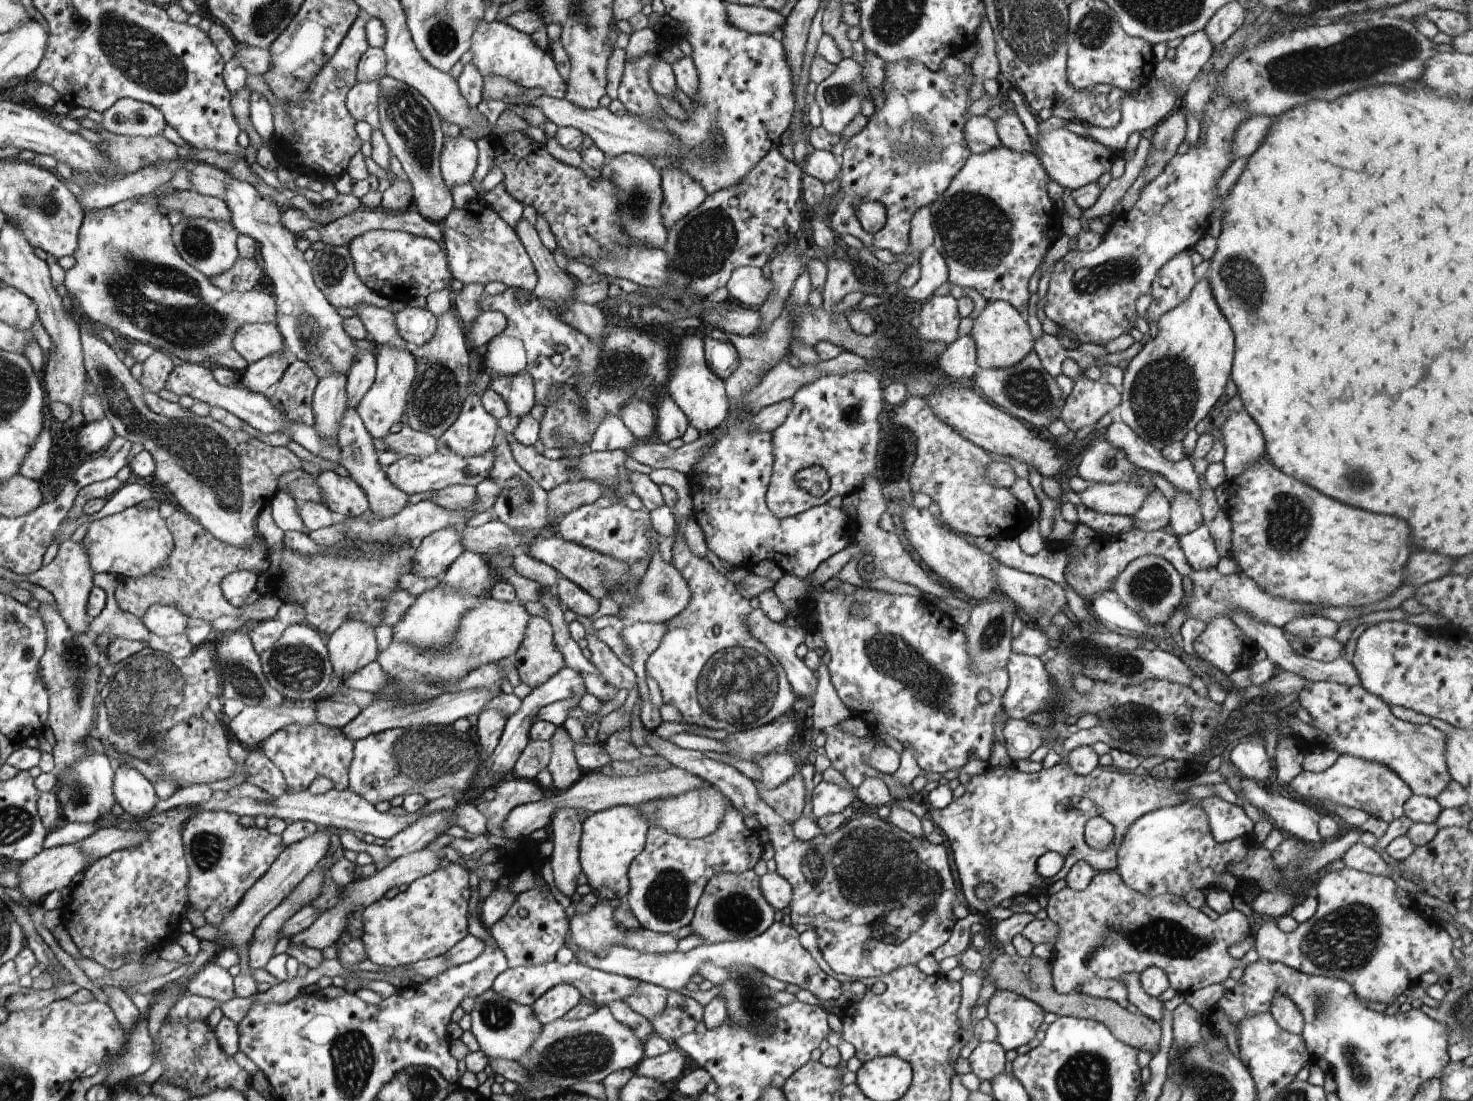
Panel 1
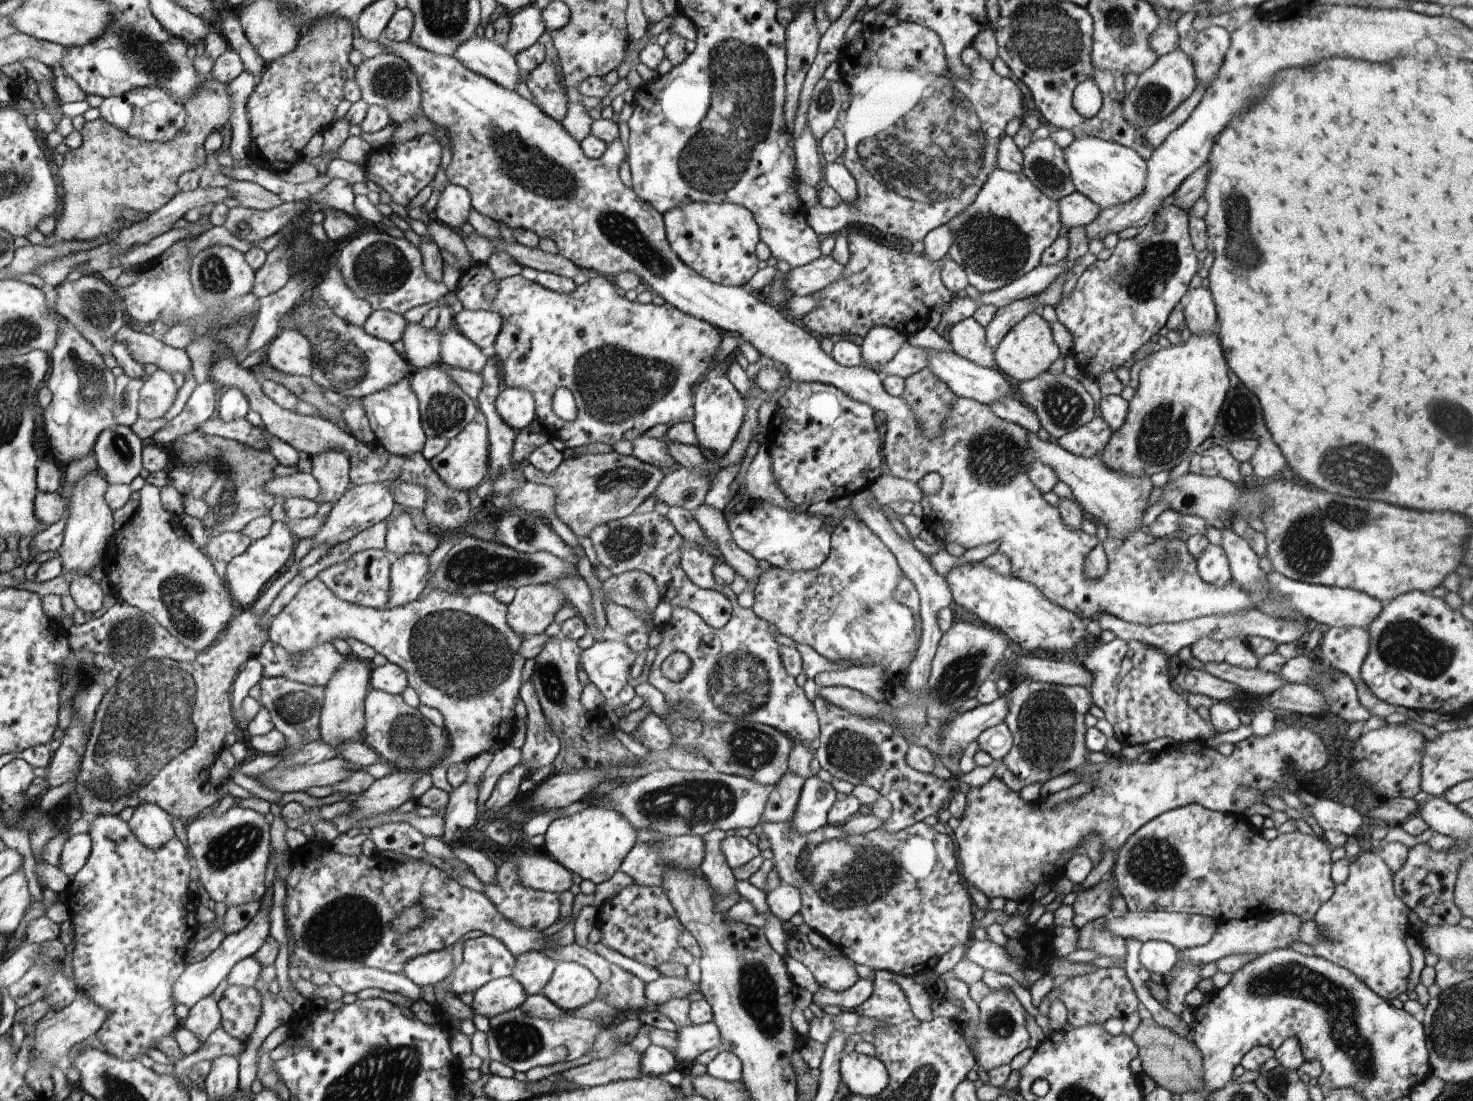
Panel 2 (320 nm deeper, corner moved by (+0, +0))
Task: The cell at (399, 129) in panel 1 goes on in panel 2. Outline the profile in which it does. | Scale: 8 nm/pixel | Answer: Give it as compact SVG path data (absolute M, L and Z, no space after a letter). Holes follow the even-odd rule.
M384 52L364 59L355 68L355 81L361 90L361 98L369 105L378 105L386 108L391 116L392 124L401 126L403 122L414 118L421 110L421 90L418 79L408 66L408 63L399 56Z

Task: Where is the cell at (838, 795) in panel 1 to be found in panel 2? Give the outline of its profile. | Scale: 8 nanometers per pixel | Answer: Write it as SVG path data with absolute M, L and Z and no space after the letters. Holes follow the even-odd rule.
M817 775L808 777L802 785L796 810L786 822L799 833L811 833L828 824L827 816L838 796L831 783L822 781Z

